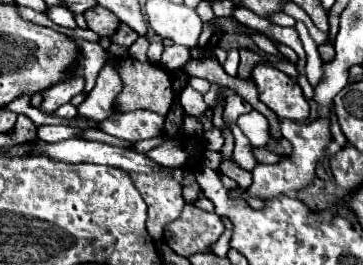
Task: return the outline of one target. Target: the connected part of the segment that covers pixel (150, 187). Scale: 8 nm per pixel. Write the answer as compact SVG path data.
M159 173L129 175L149 207L147 231L155 241L161 241L165 225L175 221L185 207L185 201L181 197L181 185L177 181L171 181L171 177L159 177Z

